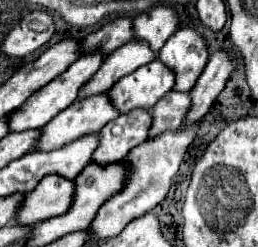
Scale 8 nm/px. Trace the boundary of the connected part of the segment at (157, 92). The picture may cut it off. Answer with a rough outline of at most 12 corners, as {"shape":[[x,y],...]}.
{"shape":[[153,60],[107,96],[119,114],[151,110],[175,84]]}

